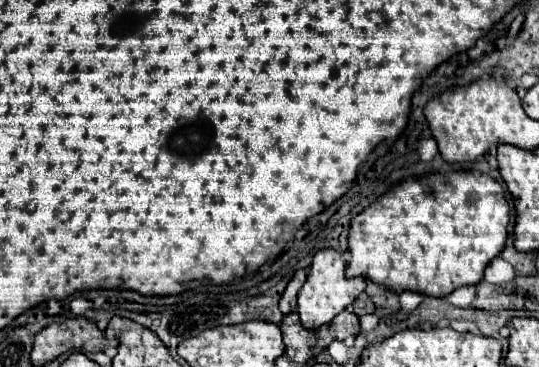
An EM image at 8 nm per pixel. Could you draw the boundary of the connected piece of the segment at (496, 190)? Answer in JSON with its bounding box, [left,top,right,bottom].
[346,171,510,297]

